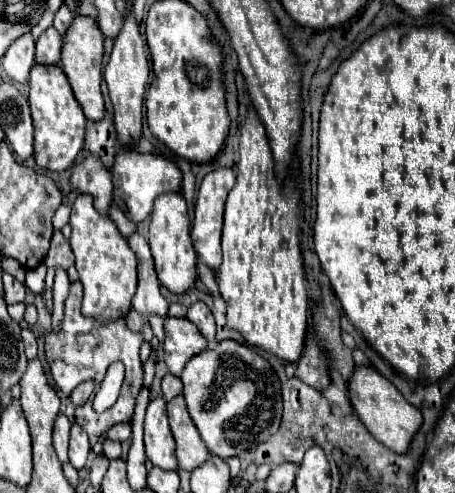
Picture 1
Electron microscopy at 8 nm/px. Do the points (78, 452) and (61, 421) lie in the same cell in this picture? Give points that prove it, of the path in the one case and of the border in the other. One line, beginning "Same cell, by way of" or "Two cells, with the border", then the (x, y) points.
Two cells, with the border (69, 462), (69, 435), (73, 424)

